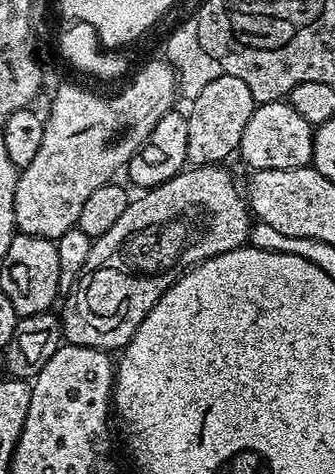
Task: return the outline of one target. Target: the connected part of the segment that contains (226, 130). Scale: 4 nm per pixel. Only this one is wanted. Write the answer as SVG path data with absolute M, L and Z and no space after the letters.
M224 74L212 84L207 84L204 92L189 103L190 110L186 114L188 120L188 156L187 163L191 167L216 166L225 163L229 154L239 153L238 145L244 136L244 128L248 128L248 120L252 120L252 112L256 103L248 84L244 80L236 80L236 76Z

